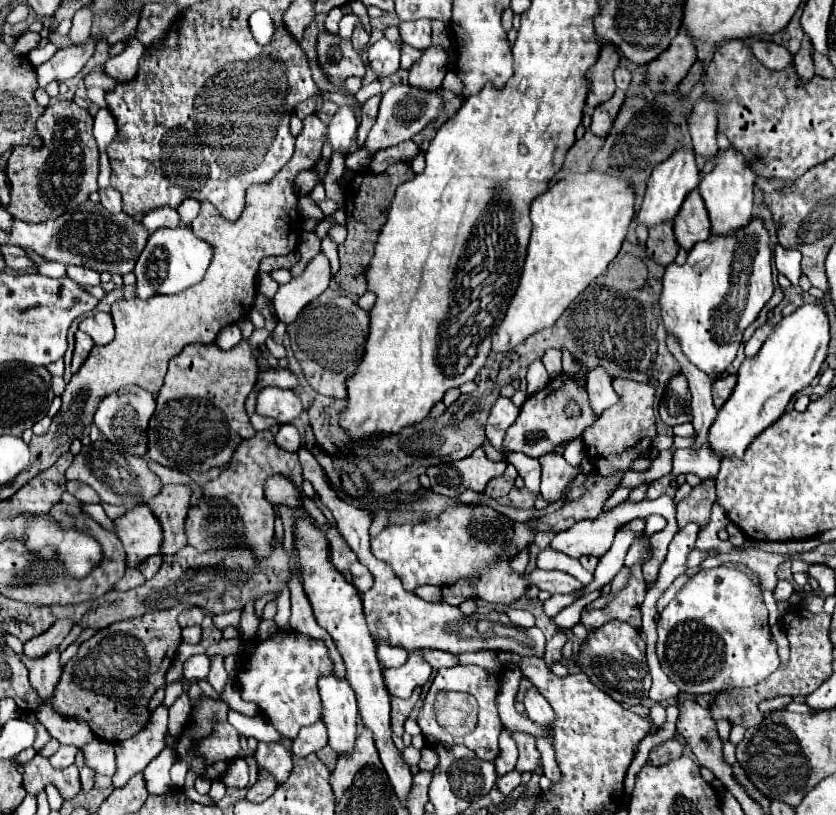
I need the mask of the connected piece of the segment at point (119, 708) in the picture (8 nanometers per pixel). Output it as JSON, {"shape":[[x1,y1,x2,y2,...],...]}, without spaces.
{"shape":[[186,606,148,612,134,620,116,622,98,630,86,640,66,664,52,706,70,718,82,718,94,736,108,742,122,742,140,732,150,718,148,702,152,694,166,686,166,670,176,658,180,632,176,618]]}

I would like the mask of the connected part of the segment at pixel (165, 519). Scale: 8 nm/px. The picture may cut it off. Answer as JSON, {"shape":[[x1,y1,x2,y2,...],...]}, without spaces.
{"shape":[[164,486,152,502,146,502,156,514,162,526,162,556,174,556,182,546,186,546,184,538,184,520,190,504,190,488,188,486]]}

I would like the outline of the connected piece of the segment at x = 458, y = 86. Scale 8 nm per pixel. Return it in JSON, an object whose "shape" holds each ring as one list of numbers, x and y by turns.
{"shape":[[449,70,442,81,442,88,444,86,444,89,450,90,454,92,457,96,462,97,462,82,460,82,460,79,456,78,458,78,456,72]]}

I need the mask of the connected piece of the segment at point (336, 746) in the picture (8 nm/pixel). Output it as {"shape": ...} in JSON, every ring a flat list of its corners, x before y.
{"shape":[[334,674,320,678,318,688,322,696,322,722,328,730,328,746,338,756,352,754,358,736,358,704,354,690,346,680]]}

